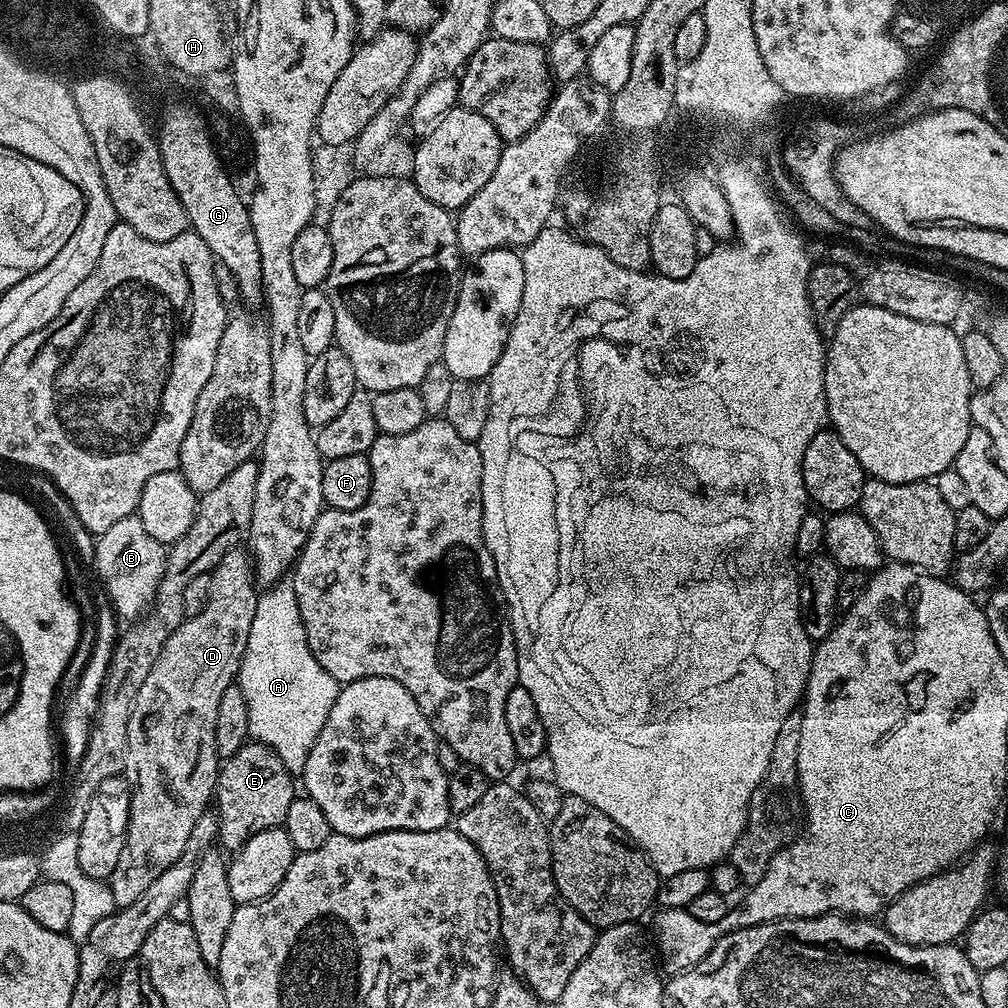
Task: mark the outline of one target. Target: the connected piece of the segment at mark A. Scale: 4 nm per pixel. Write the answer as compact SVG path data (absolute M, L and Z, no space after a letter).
M290 582L265 587L259 593L238 683L242 694L246 694L249 737L274 750L288 772L303 773L306 758L318 734L322 734L322 726L330 718L330 706L334 706L342 686L318 666L318 658L314 658L308 645L298 598Z

